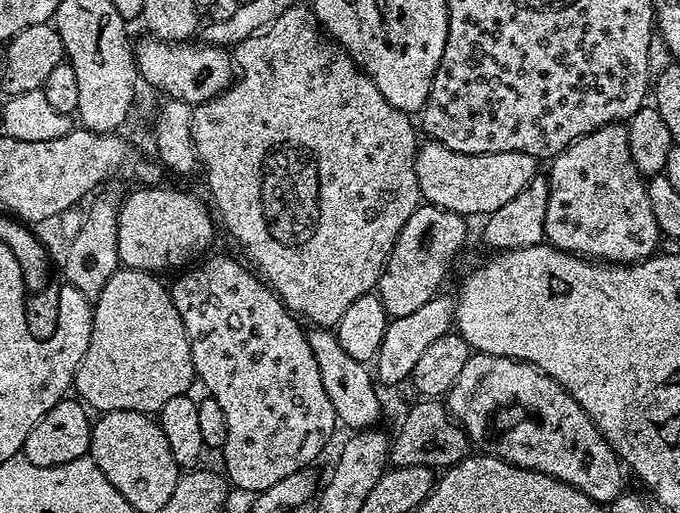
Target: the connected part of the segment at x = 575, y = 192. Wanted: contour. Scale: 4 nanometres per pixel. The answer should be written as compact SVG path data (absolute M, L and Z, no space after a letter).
M627 139L608 140L577 160L568 159L557 159L551 165L552 189L546 192L548 206L544 215L547 243L562 252L571 252L581 258L607 262L613 266L631 266L657 255L659 248L656 247L662 241L662 233L648 197L648 184L645 177L640 175L634 158L630 156Z

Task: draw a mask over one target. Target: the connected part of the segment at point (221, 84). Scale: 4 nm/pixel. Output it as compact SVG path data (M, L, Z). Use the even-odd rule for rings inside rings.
M153 36L145 37L134 46L137 73L143 81L166 92L167 97L198 106L221 95L233 83L234 66L225 49L209 44L202 48L194 48L192 44L173 45ZM220 72L224 72L224 76L220 76Z

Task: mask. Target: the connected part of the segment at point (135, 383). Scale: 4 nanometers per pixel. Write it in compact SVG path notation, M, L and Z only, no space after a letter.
M128 270L123 273L124 281L120 284L120 293L112 304L112 313L108 321L95 329L96 345L92 353L85 355L82 369L78 374L79 395L89 409L97 408L100 414L110 412L142 412L160 414L172 400L183 397L191 386L192 379L198 376L194 345L188 334L188 325L180 316L171 291L149 271Z

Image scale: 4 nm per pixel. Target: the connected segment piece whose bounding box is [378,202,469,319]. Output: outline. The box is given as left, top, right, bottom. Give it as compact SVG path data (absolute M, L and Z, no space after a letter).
M424 202L416 208L384 267L378 285L378 292L384 295L382 303L389 317L406 318L437 299L439 292L436 291L443 286L456 255L468 240L468 224L465 217L436 204Z

